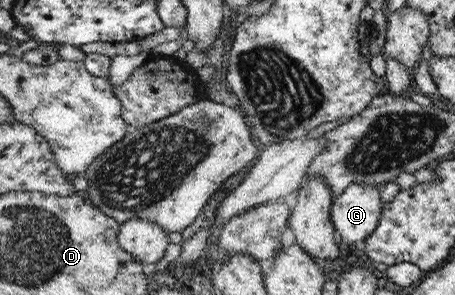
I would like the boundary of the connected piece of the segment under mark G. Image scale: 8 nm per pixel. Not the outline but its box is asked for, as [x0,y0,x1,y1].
[332,183,382,246]

